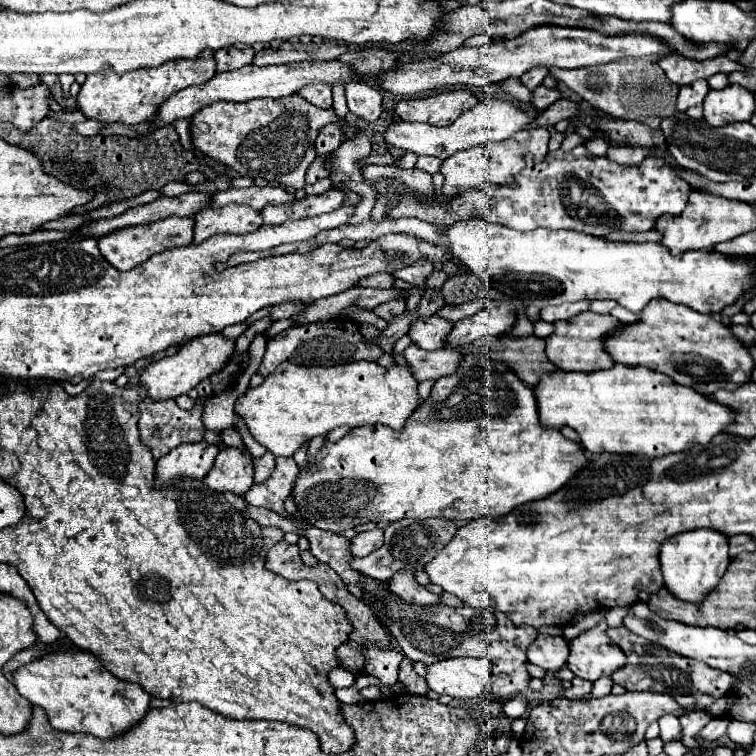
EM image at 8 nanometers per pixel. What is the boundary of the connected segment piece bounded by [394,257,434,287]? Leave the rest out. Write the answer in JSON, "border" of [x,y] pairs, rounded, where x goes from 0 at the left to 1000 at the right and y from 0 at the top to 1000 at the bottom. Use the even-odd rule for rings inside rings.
{"border":[[[558,340],[556,345],[550,345],[550,348],[529,356],[529,358],[524,358],[521,366],[534,369],[534,372],[540,372],[542,377],[561,380],[561,369],[571,361],[571,356],[574,356],[574,348],[571,348],[569,343],[563,343],[563,340]]]}

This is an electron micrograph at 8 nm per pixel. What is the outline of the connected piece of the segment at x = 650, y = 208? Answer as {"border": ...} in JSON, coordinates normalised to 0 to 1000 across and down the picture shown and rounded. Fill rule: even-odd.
{"border":[[[772,192],[754,201],[742,197],[728,201],[712,218],[701,218],[683,231],[685,247],[643,245],[606,258],[590,274],[571,269],[566,279],[545,258],[534,261],[513,287],[556,287],[566,292],[608,292],[619,287],[640,287],[680,303],[757,303],[780,311],[802,311],[807,303],[825,306],[860,306],[865,290],[878,282],[899,284],[913,255],[913,245],[894,234],[894,229],[868,208],[854,208],[847,218],[831,221],[812,216],[802,208],[780,205]],[[751,245],[765,245],[770,253],[749,253]],[[746,247],[746,250],[741,250]],[[791,250],[791,253],[786,253]]]}

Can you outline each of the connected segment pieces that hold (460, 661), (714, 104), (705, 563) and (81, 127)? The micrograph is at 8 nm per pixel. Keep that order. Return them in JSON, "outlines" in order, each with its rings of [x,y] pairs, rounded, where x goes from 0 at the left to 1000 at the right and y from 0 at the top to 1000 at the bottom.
{"outlines":[[[[606,869],[566,880],[563,903],[571,914],[595,919],[601,925],[630,925],[651,901],[646,874]]],[[[963,112],[952,120],[942,118],[931,131],[931,157],[944,168],[974,160],[992,160],[995,152],[997,126],[979,112]]],[[[921,700],[899,705],[878,716],[873,726],[873,745],[876,745],[878,776],[884,779],[884,784],[899,790],[902,795],[915,798],[931,795],[931,790],[937,790],[937,784],[952,771],[960,750],[966,747],[963,713],[942,700]]],[[[114,157],[111,163],[98,163],[98,173],[106,179],[114,179],[114,181],[122,181],[122,179],[130,179],[132,165],[124,163],[122,157]]]]}

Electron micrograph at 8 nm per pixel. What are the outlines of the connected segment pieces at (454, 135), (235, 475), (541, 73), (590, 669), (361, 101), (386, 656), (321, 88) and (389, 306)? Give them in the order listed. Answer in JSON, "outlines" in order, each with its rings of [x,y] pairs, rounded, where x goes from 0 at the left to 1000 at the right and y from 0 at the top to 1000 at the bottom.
{"outlines":[[[[643,128],[643,131],[632,134],[632,139],[627,144],[619,144],[616,149],[611,149],[603,157],[603,163],[598,163],[593,168],[574,168],[574,165],[566,165],[566,163],[545,163],[545,160],[524,160],[524,163],[511,168],[508,187],[516,194],[529,194],[529,197],[545,200],[550,205],[574,205],[574,208],[590,210],[598,202],[627,194],[627,192],[638,192],[638,189],[646,189],[646,187],[675,184],[683,173],[696,168],[704,157],[706,157],[706,152],[698,152],[698,149],[688,147],[675,134],[664,134],[664,131],[656,131],[656,128]]],[[[299,591],[288,599],[283,618],[270,631],[270,639],[288,652],[304,649],[310,655],[325,655],[336,639],[333,604],[312,591]]],[[[706,89],[706,91],[701,91],[698,97],[693,97],[690,102],[688,102],[688,107],[698,115],[698,118],[706,118],[709,112],[714,112],[717,107],[720,107],[720,102],[725,102],[725,89]]],[[[796,821],[786,832],[770,835],[754,848],[751,885],[778,901],[807,893],[828,880],[825,861],[804,843],[804,827]]],[[[460,110],[458,112],[458,136],[460,144],[481,160],[497,160],[503,155],[505,123],[484,110]]],[[[484,851],[484,869],[487,869],[487,877],[481,882],[481,888],[492,896],[497,896],[501,901],[505,901],[508,909],[516,909],[526,901],[526,880],[534,869],[534,864],[529,861],[503,861],[497,853],[489,853]]],[[[426,110],[405,112],[402,118],[397,118],[397,126],[418,142],[426,142],[426,144],[439,142],[439,115],[437,112],[426,112]]],[[[524,396],[524,398],[513,398],[513,401],[505,401],[500,406],[495,406],[495,414],[511,425],[516,425],[519,419],[526,419],[537,411],[537,401],[532,396]]]]}

